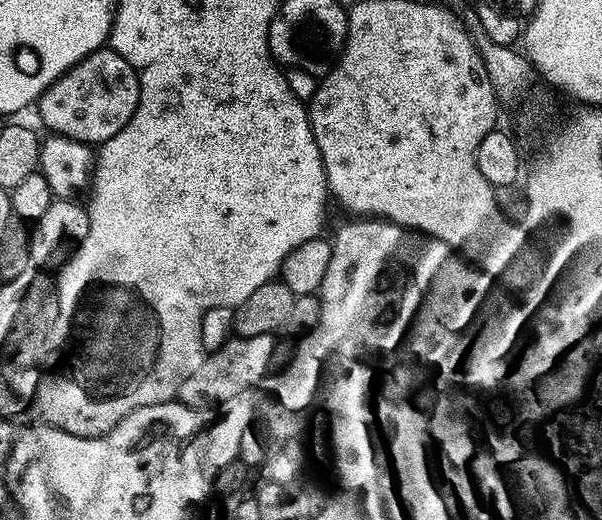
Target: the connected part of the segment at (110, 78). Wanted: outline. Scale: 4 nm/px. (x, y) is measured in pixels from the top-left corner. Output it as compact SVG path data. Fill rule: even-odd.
M105 46L82 58L59 77L42 94L35 108L48 133L100 146L132 119L139 100L140 84L134 68L119 53Z

